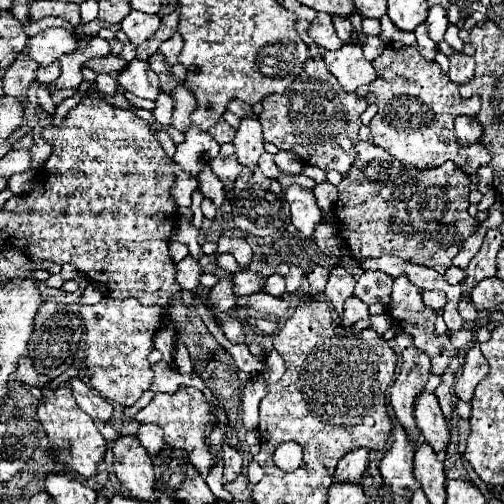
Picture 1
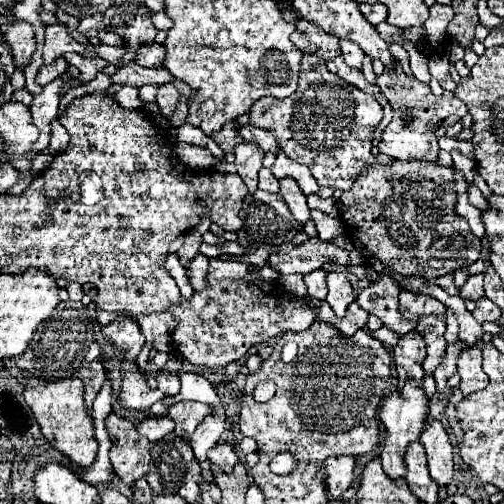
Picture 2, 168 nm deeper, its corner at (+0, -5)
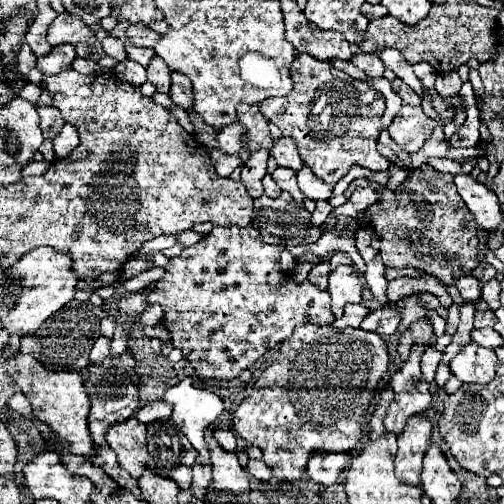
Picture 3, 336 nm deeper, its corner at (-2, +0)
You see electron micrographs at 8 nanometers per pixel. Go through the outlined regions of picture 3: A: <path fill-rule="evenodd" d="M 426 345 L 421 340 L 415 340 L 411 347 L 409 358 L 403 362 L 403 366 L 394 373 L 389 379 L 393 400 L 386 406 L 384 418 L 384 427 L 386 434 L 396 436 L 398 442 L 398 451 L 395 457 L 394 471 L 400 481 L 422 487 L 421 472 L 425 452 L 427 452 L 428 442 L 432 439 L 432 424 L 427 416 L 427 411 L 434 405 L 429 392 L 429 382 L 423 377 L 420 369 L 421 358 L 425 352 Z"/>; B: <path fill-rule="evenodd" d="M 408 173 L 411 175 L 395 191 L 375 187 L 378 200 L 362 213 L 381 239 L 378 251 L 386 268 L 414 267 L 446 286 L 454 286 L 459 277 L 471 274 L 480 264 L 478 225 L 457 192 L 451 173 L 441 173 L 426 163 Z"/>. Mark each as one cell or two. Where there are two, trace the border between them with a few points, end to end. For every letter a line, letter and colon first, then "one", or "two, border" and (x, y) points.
A: two, border (425, 414), (413, 415), (406, 422), (402, 431), (396, 436)
B: one

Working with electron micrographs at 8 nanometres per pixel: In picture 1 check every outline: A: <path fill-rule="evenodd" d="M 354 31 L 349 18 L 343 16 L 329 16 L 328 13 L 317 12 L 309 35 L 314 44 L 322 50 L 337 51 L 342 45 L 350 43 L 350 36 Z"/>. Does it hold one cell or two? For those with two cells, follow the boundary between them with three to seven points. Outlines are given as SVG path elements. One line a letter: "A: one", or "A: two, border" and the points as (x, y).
A: two, border (332, 16), (332, 25), (336, 35), (343, 44)

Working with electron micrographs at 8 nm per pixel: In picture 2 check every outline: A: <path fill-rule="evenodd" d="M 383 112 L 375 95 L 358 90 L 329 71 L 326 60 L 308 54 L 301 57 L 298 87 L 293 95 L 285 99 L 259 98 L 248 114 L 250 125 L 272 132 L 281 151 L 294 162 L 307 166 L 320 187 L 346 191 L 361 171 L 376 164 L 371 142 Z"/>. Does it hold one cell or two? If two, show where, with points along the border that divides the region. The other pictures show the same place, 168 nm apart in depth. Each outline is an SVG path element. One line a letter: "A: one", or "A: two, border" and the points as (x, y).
A: one

